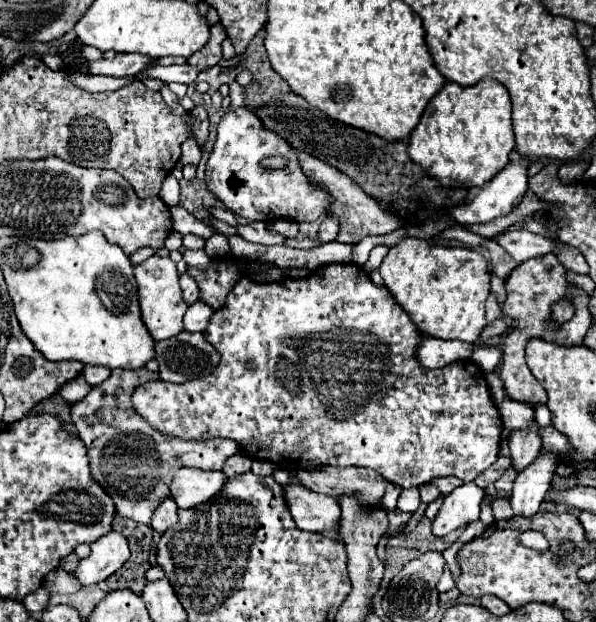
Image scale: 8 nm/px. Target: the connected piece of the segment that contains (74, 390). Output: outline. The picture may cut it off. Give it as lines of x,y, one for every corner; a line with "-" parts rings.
80,375
80,377
76,377
74,381
68,381
58,393
60,393
68,403
76,403
76,401
84,399
84,397
90,393
90,389
92,389
92,385
88,385
86,379

